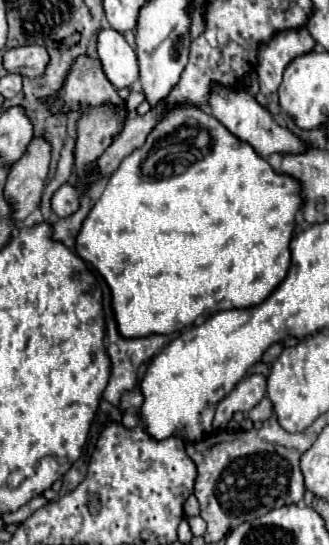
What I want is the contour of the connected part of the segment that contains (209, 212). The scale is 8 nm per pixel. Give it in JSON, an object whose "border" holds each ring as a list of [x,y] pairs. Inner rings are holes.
{"border":[[[176,104],[176,106],[168,106],[166,108],[166,114],[158,120],[158,124],[152,128],[152,132],[148,134],[146,138],[146,144],[142,148],[138,148],[134,154],[130,154],[128,158],[122,160],[122,164],[118,166],[118,170],[110,176],[102,196],[96,200],[96,204],[90,209],[90,214],[86,216],[84,224],[82,224],[82,230],[78,234],[78,240],[76,240],[76,252],[80,258],[84,258],[86,262],[92,262],[94,268],[104,276],[104,280],[108,282],[110,290],[112,290],[112,308],[114,308],[114,314],[116,314],[116,322],[118,322],[118,328],[122,328],[122,336],[148,336],[148,334],[172,334],[172,332],[178,332],[182,330],[182,326],[190,326],[194,324],[194,320],[198,316],[208,316],[208,314],[214,314],[218,310],[226,310],[226,308],[250,308],[250,304],[260,304],[262,300],[266,300],[266,296],[270,296],[270,292],[286,278],[286,272],[288,272],[288,266],[290,266],[290,240],[292,240],[292,230],[296,226],[296,214],[300,212],[304,204],[304,198],[302,198],[302,186],[296,178],[288,176],[288,174],[278,174],[266,158],[258,156],[254,152],[254,148],[242,140],[238,140],[226,126],[222,126],[214,116],[206,114],[202,106],[192,106],[192,104]]]}

